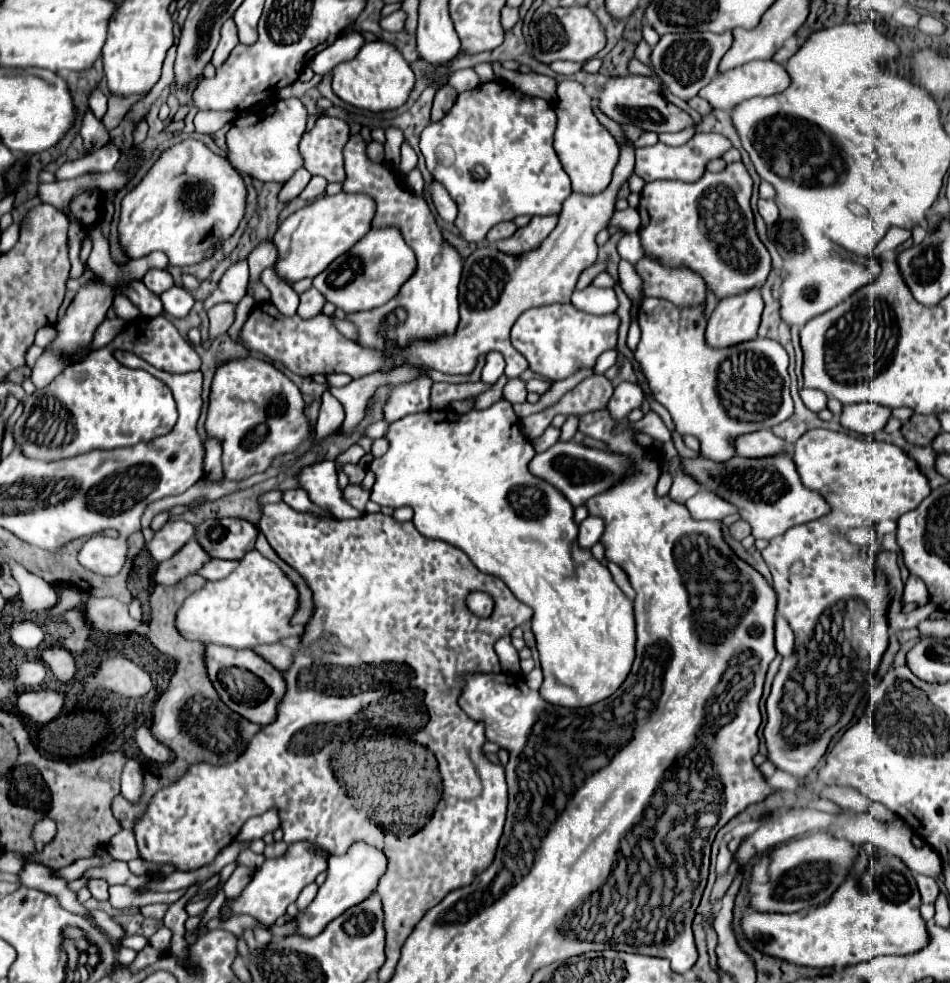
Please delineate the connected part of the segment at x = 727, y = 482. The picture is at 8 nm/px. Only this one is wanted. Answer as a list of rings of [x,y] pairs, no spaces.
[[[781,454],[775,458],[759,458],[759,460],[735,456],[725,464],[707,462],[705,458],[697,456],[691,460],[683,460],[683,468],[703,488],[735,504],[739,508],[741,518],[751,524],[755,540],[775,538],[797,524],[819,520],[831,512],[831,506],[821,494],[815,494],[815,490],[803,486],[789,454]]]

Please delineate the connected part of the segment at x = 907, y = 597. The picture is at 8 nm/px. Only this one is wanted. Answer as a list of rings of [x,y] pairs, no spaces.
[[[909,576],[907,584],[905,584],[905,594],[903,594],[903,600],[905,600],[905,602],[915,602],[917,606],[925,606],[925,604],[929,604],[929,594],[927,594],[927,588],[919,582],[919,578]]]

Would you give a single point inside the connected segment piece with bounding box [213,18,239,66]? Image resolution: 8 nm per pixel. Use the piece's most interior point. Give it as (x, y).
(229, 40)

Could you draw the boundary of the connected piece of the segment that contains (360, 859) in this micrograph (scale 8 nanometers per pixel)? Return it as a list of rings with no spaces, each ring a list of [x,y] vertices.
[[[353,842],[343,856],[331,856],[329,858],[329,868],[327,868],[327,880],[319,886],[319,892],[311,906],[299,916],[299,928],[297,932],[303,936],[317,936],[331,920],[341,916],[345,910],[351,906],[367,900],[375,890],[381,880],[381,876],[387,870],[387,856],[365,842]]]

